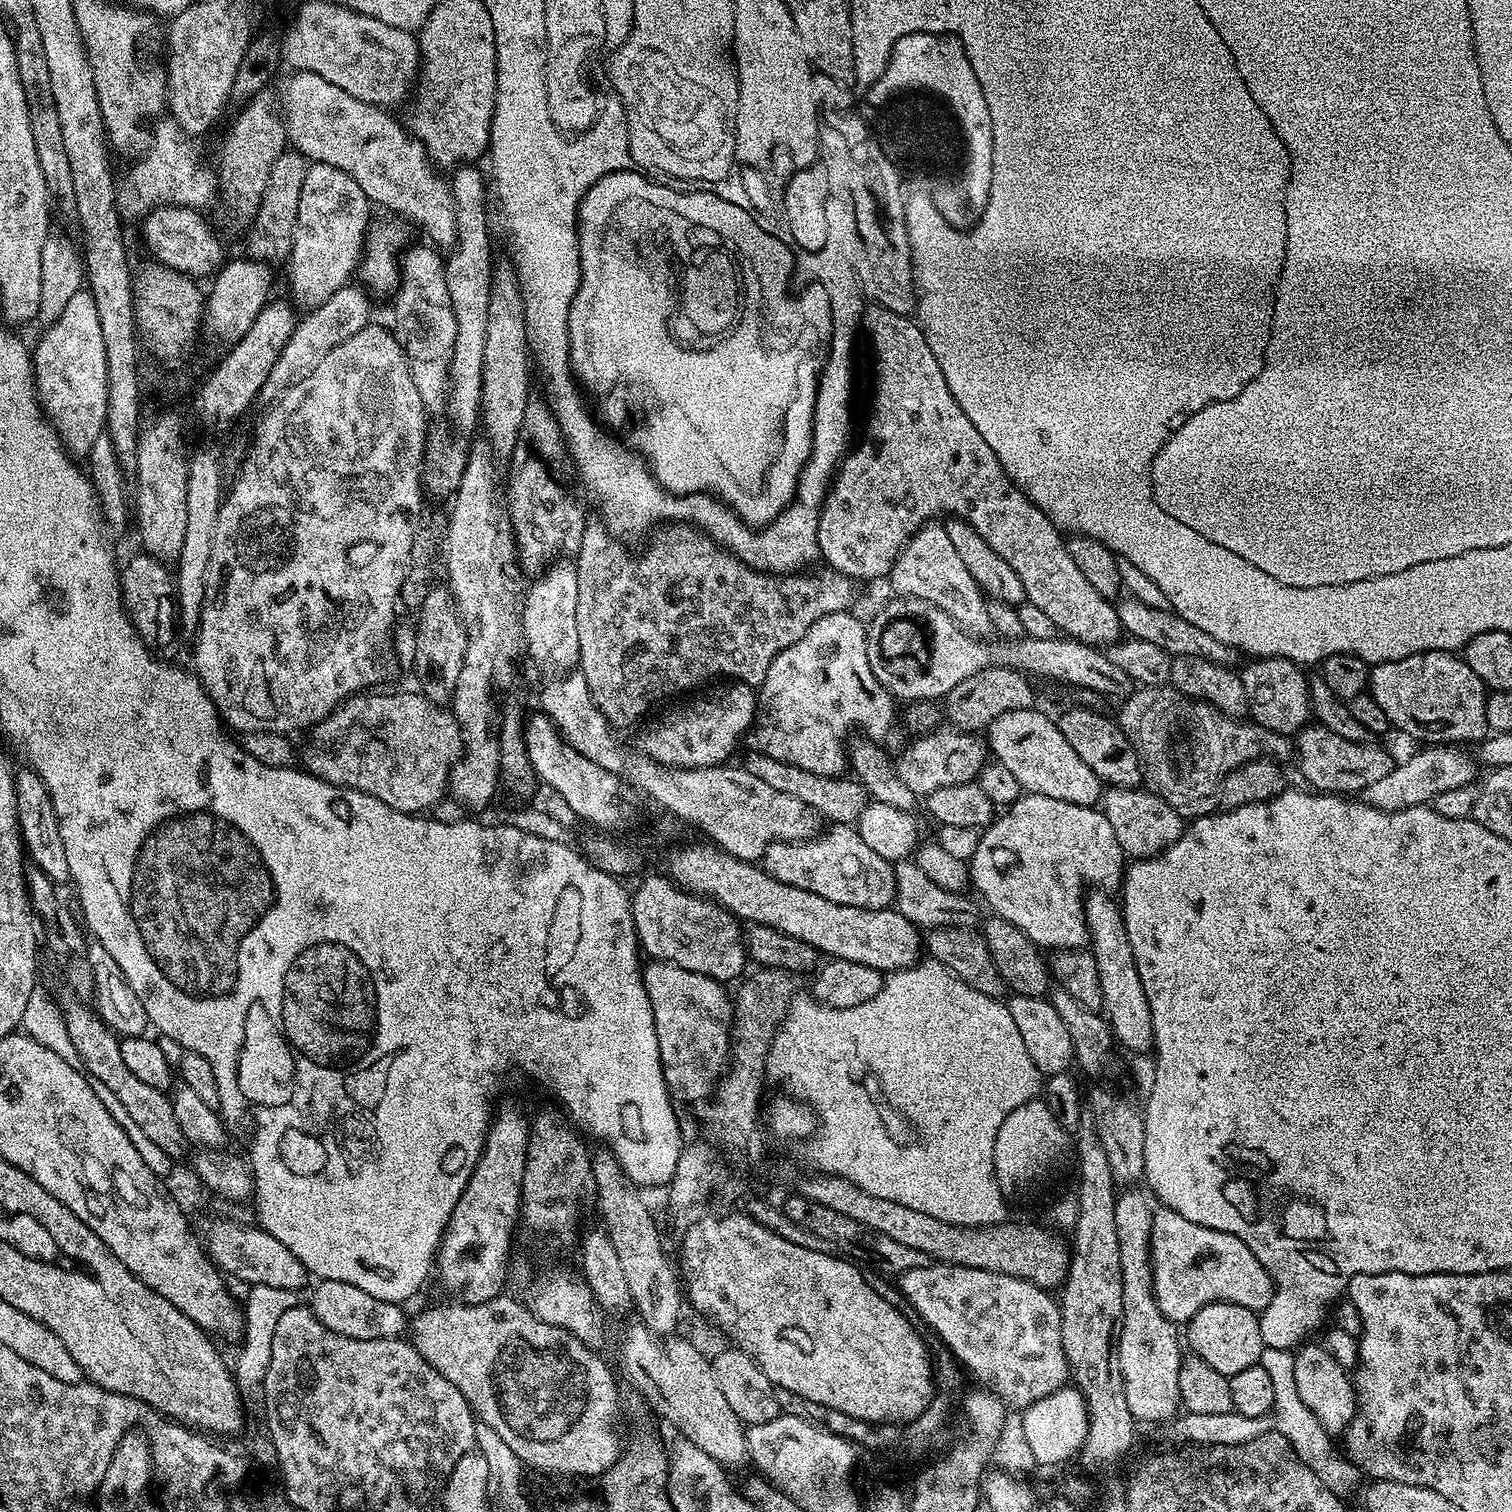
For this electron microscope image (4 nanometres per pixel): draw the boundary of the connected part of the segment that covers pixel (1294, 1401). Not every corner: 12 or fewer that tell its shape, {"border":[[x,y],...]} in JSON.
{"border":[[1265,1348],[1275,1431],[1322,1486],[1348,1498],[1362,1473],[1294,1383],[1289,1350]]}

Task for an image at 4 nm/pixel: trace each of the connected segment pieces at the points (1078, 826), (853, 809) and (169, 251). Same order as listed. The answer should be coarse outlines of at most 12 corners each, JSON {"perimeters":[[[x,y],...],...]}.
{"perimeters":[[[1029,792],[979,833],[970,884],[1041,949],[1083,949],[1084,880],[1122,846],[1099,807]],[[750,748],[745,770],[831,823],[868,803],[855,777],[816,775]],[[157,206],[142,220],[151,259],[193,278],[225,256],[203,211]]]}

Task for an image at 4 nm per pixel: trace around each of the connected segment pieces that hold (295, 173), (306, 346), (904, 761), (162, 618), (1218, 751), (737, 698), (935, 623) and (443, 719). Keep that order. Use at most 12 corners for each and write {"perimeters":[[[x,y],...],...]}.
{"perimeters":[[[285,150],[270,166],[247,255],[269,266],[292,253],[309,161]],[[345,286],[297,323],[258,400],[267,406],[370,322]],[[963,730],[925,732],[894,760],[918,798],[970,783],[986,744]],[[147,554],[118,572],[124,611],[149,649],[178,637],[176,578]],[[1171,686],[1119,708],[1147,791],[1185,818],[1289,737]],[[729,683],[656,724],[643,751],[673,768],[724,764],[756,716]],[[897,595],[866,624],[874,678],[939,701],[989,667],[946,613]],[[416,692],[349,696],[303,771],[424,814],[464,729]]]}

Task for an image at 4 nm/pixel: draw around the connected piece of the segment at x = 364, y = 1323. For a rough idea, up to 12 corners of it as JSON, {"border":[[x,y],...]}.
{"border":[[320,1280],[310,1307],[334,1334],[397,1339],[403,1307]]}

